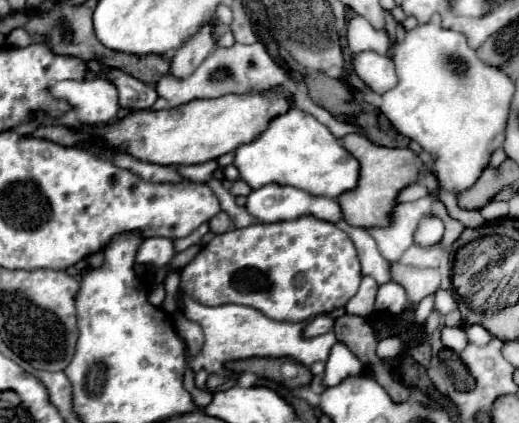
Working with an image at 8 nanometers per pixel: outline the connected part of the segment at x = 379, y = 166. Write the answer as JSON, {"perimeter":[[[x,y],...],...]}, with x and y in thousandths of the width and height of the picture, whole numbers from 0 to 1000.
{"perimeter":[[[676,314],[661,324],[661,343],[672,362],[680,362],[696,385],[696,423],[688,447],[665,456],[653,466],[661,518],[680,537],[742,537],[753,527],[757,494],[765,485],[769,456],[807,428],[807,409],[815,395],[815,381],[807,366],[792,352],[750,352],[723,343],[711,324]]]}

